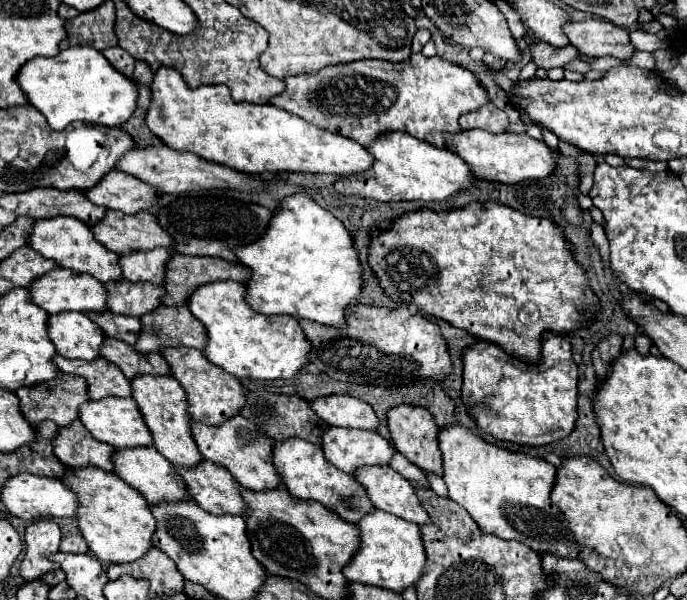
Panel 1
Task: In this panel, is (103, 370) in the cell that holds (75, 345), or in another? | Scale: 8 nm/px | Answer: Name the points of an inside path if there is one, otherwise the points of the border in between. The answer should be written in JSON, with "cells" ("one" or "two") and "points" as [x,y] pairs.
{"cells":"two","points":[[56,354],[62,355],[67,359],[80,359],[85,361],[93,361],[93,359],[97,359],[97,357],[100,356]]}

